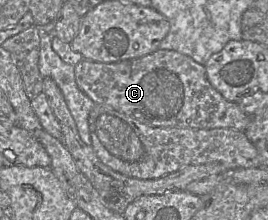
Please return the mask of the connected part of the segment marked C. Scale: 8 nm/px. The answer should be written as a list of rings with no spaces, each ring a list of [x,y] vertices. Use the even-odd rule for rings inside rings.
[[[174,50],[156,51],[135,59],[102,63],[83,59],[75,66],[78,88],[95,104],[109,106],[152,127],[182,127],[195,129],[233,128],[245,130],[251,121],[239,103],[225,99],[208,81],[205,66]]]

